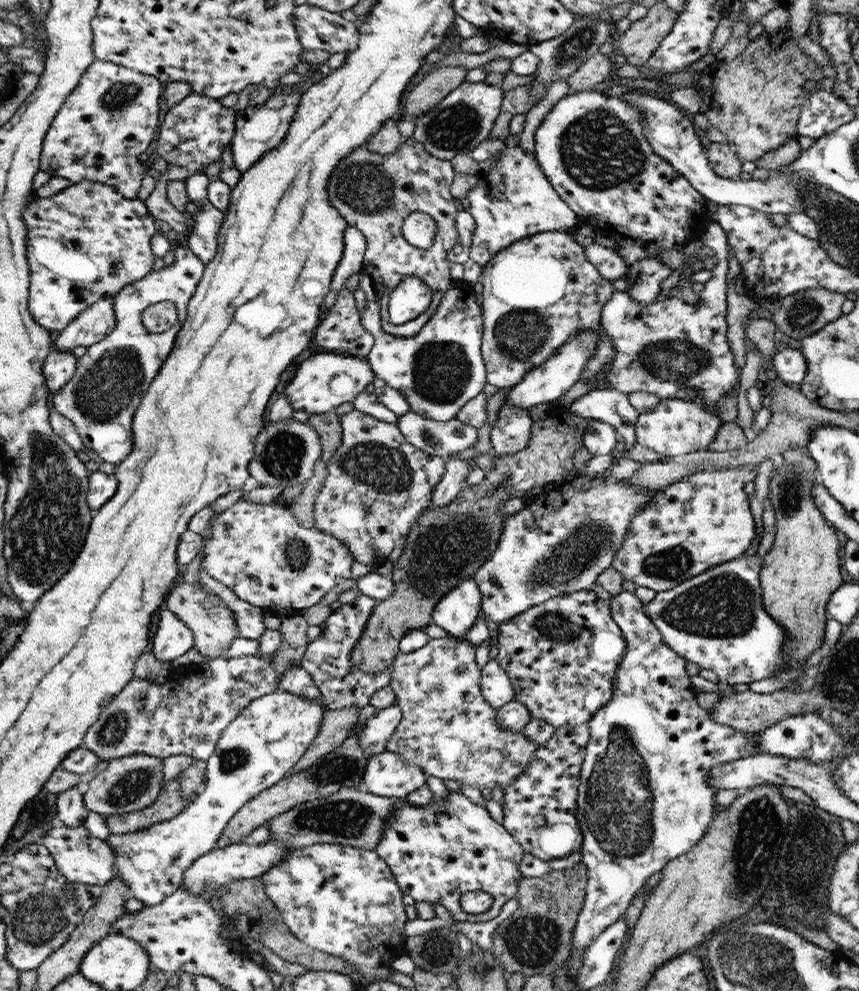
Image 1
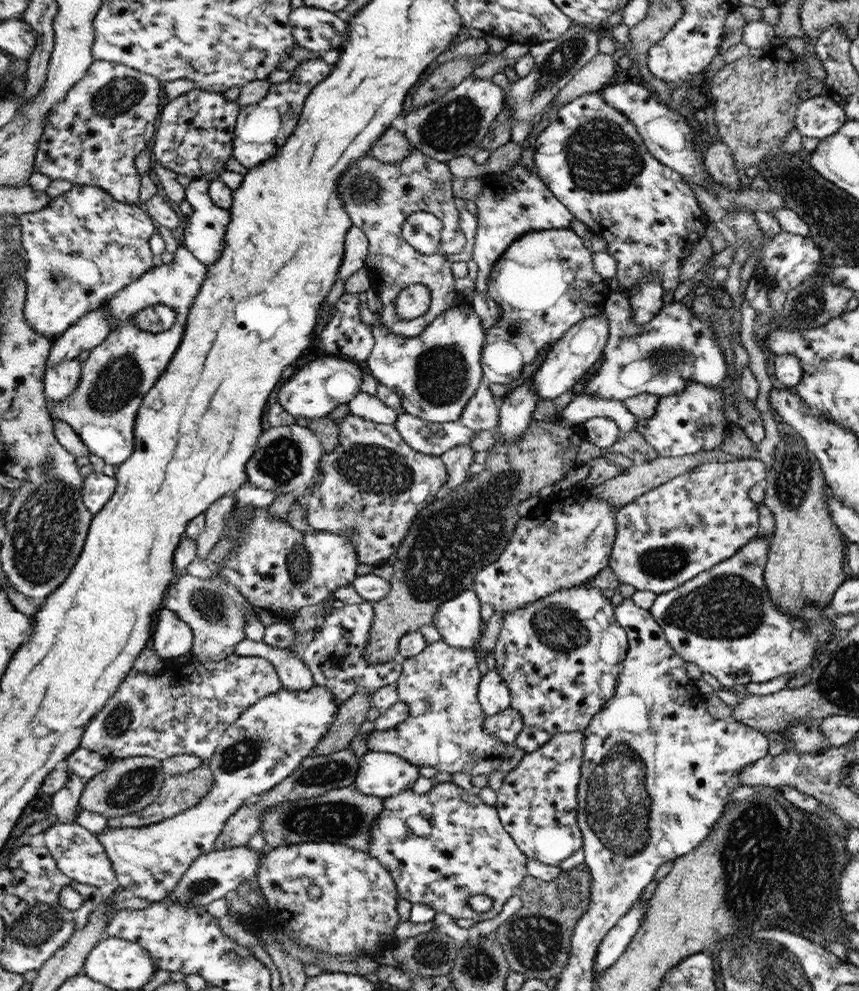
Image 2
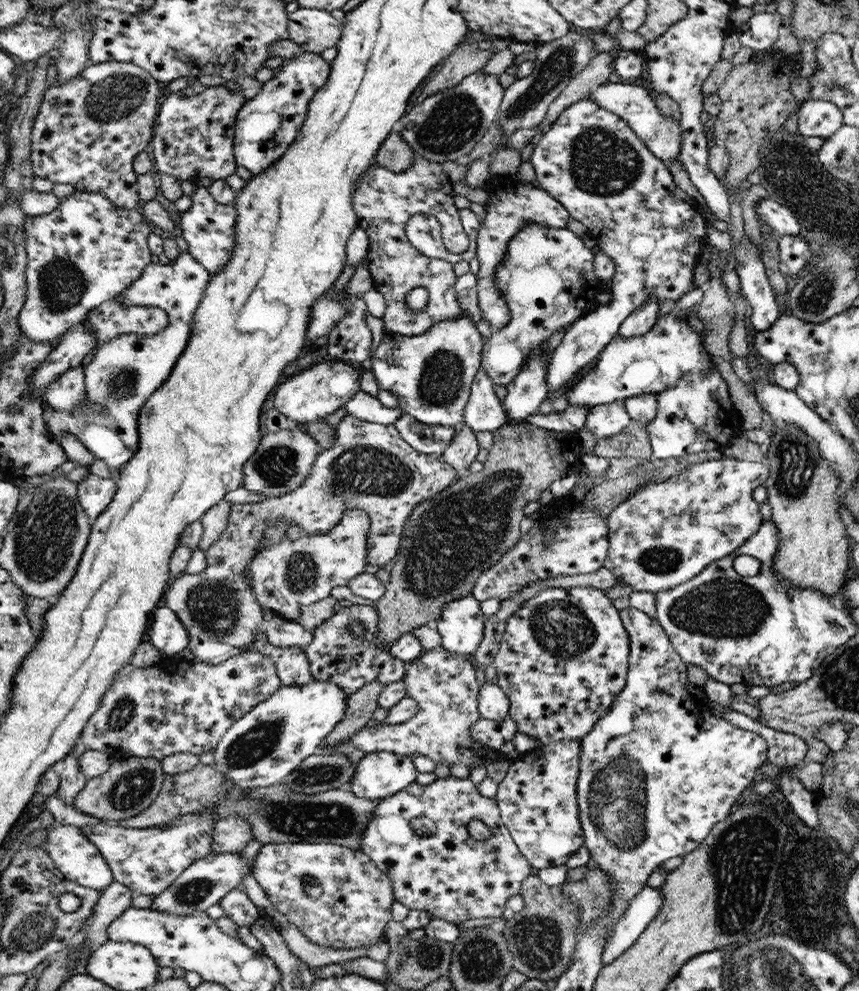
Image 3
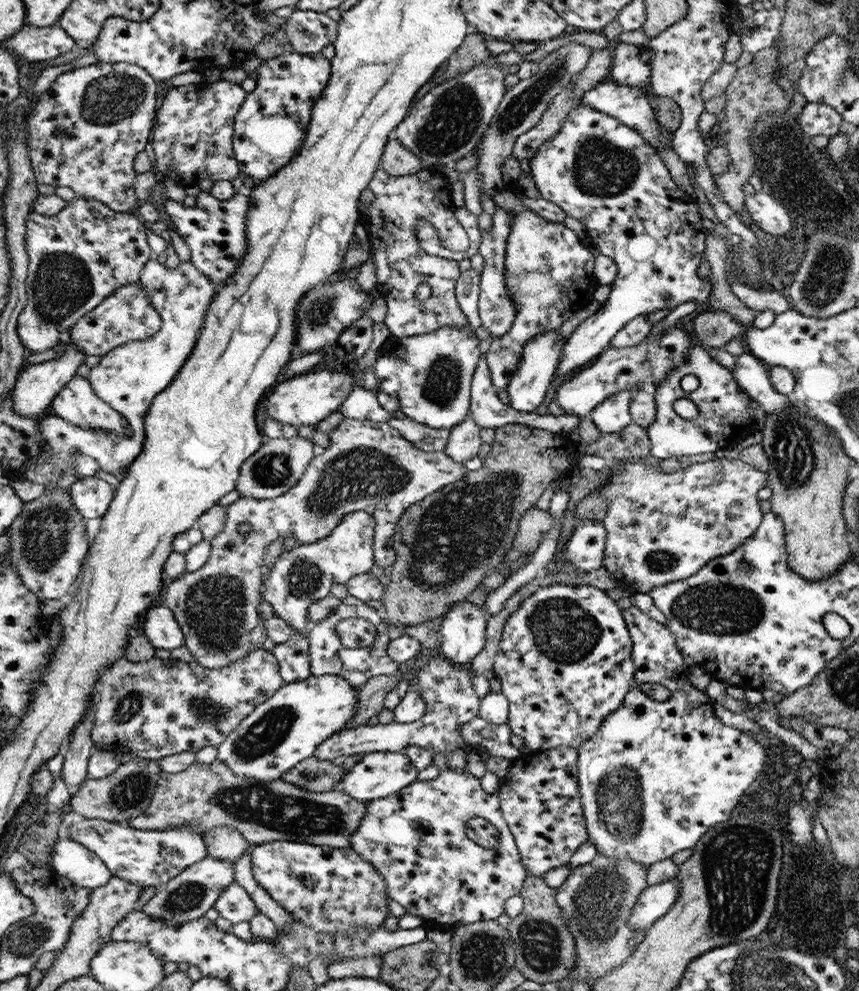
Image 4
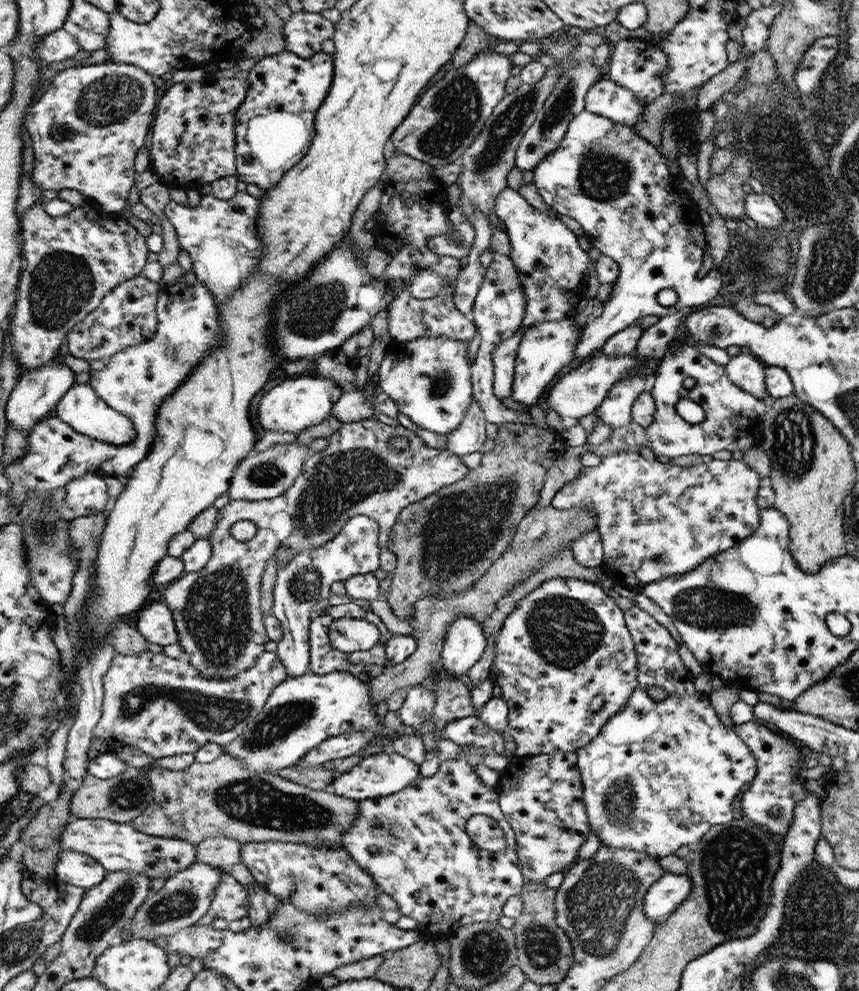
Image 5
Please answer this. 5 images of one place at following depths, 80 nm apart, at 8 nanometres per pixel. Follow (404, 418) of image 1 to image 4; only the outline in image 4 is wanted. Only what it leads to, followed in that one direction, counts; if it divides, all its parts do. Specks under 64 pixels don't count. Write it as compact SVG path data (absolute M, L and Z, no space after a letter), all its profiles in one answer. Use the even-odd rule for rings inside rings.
M390 417L387 423L396 427L404 438L425 451L443 451L449 439L449 430L430 428L407 417L405 419Z

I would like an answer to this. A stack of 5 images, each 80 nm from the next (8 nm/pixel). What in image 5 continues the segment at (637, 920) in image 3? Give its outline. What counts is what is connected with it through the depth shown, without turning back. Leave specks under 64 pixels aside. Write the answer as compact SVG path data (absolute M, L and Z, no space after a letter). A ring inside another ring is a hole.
M664 873L648 889L645 896L645 915L653 921L668 918L687 900L692 889L693 882L688 875Z

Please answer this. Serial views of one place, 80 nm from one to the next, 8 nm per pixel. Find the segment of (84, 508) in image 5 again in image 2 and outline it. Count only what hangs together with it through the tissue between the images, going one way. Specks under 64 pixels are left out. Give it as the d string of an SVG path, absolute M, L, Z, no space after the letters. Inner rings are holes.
M104 473L88 475L83 486L83 502L92 514L99 513L118 488L118 480Z

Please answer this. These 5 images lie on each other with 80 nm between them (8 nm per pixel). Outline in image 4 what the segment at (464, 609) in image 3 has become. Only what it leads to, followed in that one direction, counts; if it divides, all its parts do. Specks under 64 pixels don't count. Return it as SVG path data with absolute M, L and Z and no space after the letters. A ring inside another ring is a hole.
M462 601L450 606L446 611L447 614L441 618L439 627L441 644L438 650L455 664L468 665L487 645L488 610L480 609L474 603Z

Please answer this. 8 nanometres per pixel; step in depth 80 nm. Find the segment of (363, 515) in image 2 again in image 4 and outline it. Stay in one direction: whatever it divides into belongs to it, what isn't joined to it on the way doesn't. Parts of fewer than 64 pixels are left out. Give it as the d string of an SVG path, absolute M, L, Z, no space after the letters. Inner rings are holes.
M345 418L339 425L338 428L329 432L330 444L329 448L324 450L323 454L315 456L314 460L311 462L309 468L303 474L303 478L298 482L297 486L292 489L288 489L286 493L281 494L279 497L270 499L257 499L250 497L240 497L238 500L232 502L226 507L227 517L225 520L225 528L220 531L214 539L211 540L211 550L210 556L206 565L200 568L200 571L184 574L184 577L178 578L176 581L172 582L166 587L166 594L164 594L164 605L170 608L174 614L176 620L179 621L179 625L183 629L183 634L185 635L186 648L190 651L192 660L201 664L206 669L224 669L224 666L230 665L232 662L239 661L241 658L247 657L254 650L262 649L262 642L266 642L266 628L264 628L264 616L260 612L260 586L262 586L262 558L264 558L264 552L266 548L278 539L286 539L292 537L296 539L299 545L310 545L314 542L322 540L327 537L331 537L336 526L338 526L347 514L356 511L364 511L371 514L377 523L375 528L375 543L374 550L376 556L376 566L380 568L388 568L394 565L394 560L398 560L398 556L395 552L395 530L402 518L404 512L408 508L412 508L420 501L430 496L436 491L442 490L445 486L454 484L458 482L461 477L467 472L464 464L456 462L451 455L447 455L444 451L425 451L420 447L417 447L415 443L410 442L407 438L403 437L403 434L392 425L387 422L372 422L369 420L354 420L353 418ZM242 523L251 524L250 533L240 533L239 526Z

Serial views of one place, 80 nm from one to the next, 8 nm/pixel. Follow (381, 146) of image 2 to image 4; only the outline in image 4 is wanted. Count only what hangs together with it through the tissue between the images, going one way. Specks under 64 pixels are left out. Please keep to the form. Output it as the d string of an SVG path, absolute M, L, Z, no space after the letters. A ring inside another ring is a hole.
M396 139L387 144L380 168L392 176L408 176L420 172L425 165L421 158Z

